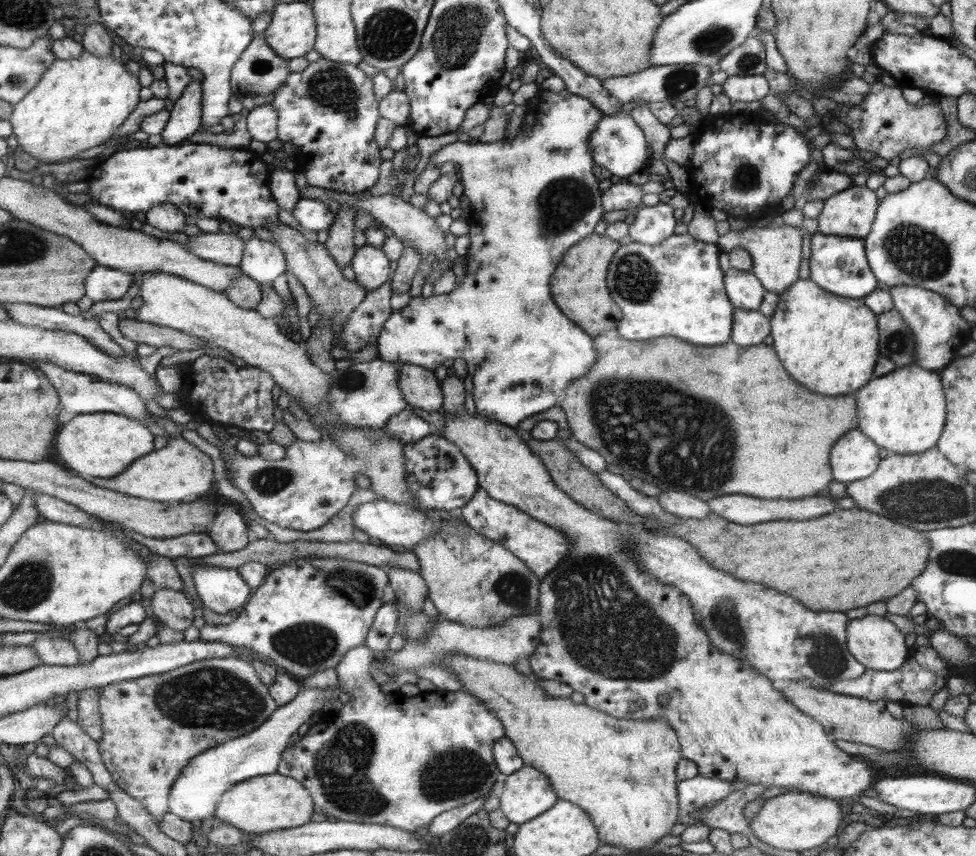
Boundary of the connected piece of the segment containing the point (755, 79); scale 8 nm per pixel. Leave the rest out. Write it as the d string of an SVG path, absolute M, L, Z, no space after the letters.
M729 76L724 80L723 93L728 96L732 102L754 102L761 101L768 94L772 93L769 87L769 81L766 76Z

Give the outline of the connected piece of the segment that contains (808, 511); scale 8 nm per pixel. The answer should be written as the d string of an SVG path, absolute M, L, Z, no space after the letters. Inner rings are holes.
M720 496L714 500L708 500L710 508L714 508L714 514L734 520L734 524L760 524L760 522L770 522L770 520L812 520L824 514L834 512L836 502L832 496L810 496L806 500L760 500L760 498L750 498L750 496Z

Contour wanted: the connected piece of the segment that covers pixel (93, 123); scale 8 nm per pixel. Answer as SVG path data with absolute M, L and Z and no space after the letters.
M84 50L78 58L54 59L49 70L42 75L41 82L15 106L11 122L15 127L16 140L24 151L38 160L39 164L56 164L58 160L74 160L78 153L104 144L132 115L140 104L140 82L132 76L126 66L112 58L99 57Z

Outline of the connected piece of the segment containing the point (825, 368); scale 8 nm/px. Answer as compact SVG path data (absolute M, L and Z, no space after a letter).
M810 279L798 280L789 290L779 294L776 311L770 317L773 324L772 346L778 348L782 364L790 368L790 376L800 384L806 384L812 392L824 396L844 396L862 388L872 376L878 360L878 318L877 313L865 304L863 299L846 298L828 292Z

